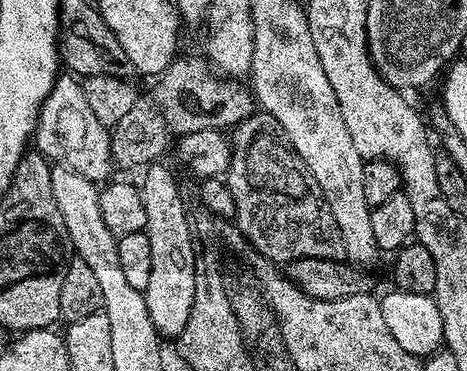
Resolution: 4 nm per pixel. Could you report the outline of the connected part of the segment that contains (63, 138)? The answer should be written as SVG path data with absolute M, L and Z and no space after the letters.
M57 76L50 95L46 95L40 105L34 145L49 162L78 171L78 175L86 175L86 179L91 181L104 183L113 176L112 134L109 126L98 123L94 111L90 111L90 103L86 103L84 86L75 76Z

